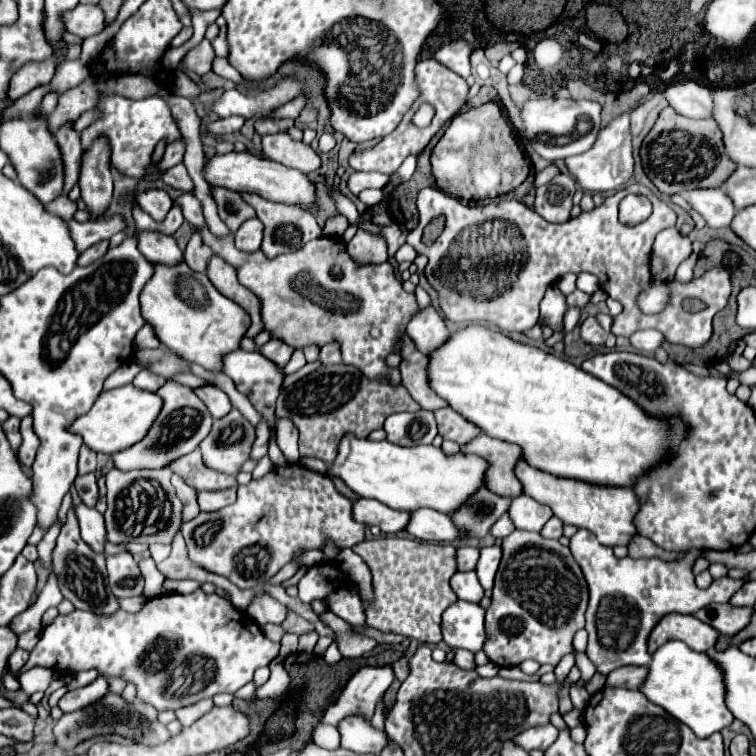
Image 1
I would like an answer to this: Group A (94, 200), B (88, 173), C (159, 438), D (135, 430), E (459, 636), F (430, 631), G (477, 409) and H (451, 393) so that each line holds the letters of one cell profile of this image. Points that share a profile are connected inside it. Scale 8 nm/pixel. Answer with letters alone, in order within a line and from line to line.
A B
C
D
E
F
G H

